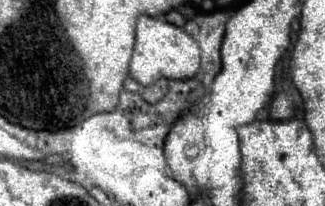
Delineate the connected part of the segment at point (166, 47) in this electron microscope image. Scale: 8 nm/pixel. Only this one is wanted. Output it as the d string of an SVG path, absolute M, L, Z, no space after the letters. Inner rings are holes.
M140 16L138 18L138 28L136 28L136 46L134 46L134 56L130 60L130 74L142 84L154 84L158 78L166 80L186 80L194 78L198 74L198 42L186 34L184 28L178 28L162 18L150 18L150 16Z

